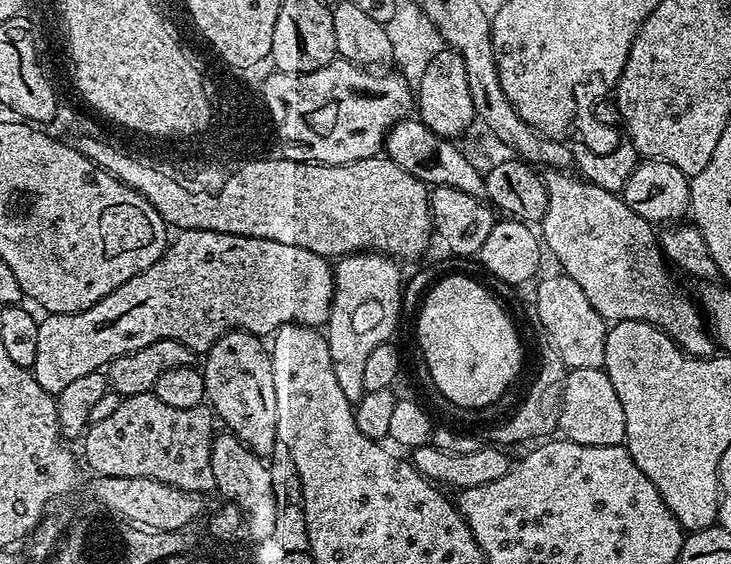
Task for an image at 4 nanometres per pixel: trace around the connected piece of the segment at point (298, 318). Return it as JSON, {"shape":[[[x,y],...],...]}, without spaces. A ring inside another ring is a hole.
{"shape":[[[185,228],[171,237],[168,247],[158,262],[154,262],[154,266],[122,282],[118,290],[106,294],[106,298],[94,306],[81,312],[45,315],[38,326],[38,358],[34,358],[30,371],[42,390],[59,394],[70,386],[70,382],[85,374],[107,369],[114,358],[142,350],[142,346],[150,346],[150,342],[173,340],[182,342],[197,354],[204,354],[229,330],[268,338],[287,324],[304,324],[308,328],[319,329],[327,325],[333,287],[333,265],[323,256],[302,250],[302,246],[286,246],[286,242],[266,238]]]}

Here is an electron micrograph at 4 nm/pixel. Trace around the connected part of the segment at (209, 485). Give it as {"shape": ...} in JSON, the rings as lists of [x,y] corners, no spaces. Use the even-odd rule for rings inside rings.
{"shape":[[[155,391],[125,396],[121,399],[118,410],[107,418],[94,420],[82,437],[84,460],[100,475],[100,478],[117,476],[118,478],[154,478],[166,482],[175,488],[187,492],[205,494],[215,489],[214,470],[210,470],[210,454],[214,435],[214,413],[208,406],[190,406],[181,410],[179,406],[170,406],[156,396]]]}

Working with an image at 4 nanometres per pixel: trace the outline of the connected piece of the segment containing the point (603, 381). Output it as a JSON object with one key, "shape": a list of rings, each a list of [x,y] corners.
{"shape":[[[574,368],[569,371],[560,403],[559,431],[562,433],[563,439],[573,440],[582,446],[602,446],[605,448],[625,443],[626,410],[622,408],[622,402],[618,398],[618,390],[614,390],[614,382],[610,382],[608,373],[603,368],[595,368],[594,370]]]}

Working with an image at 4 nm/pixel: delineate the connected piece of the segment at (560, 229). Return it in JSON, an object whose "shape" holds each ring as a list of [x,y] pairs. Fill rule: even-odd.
{"shape":[[[556,170],[551,175],[546,180],[548,205],[542,221],[542,240],[547,251],[549,248],[556,255],[557,262],[564,267],[561,268],[563,275],[574,278],[574,282],[582,286],[586,298],[590,298],[590,306],[594,306],[594,310],[598,310],[598,314],[606,322],[633,320],[662,329],[689,356],[707,358],[713,355],[714,341],[711,331],[706,327],[705,317],[668,273],[670,268],[661,251],[654,225],[646,218],[634,214],[632,207],[615,192],[607,192],[576,174],[568,176],[572,174]]]}

